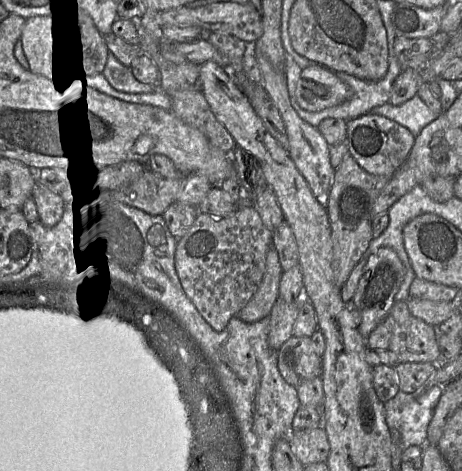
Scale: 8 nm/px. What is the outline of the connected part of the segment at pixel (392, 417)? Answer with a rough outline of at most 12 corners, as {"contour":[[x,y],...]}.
{"contour":[[443,386],[422,395],[399,390],[384,403],[404,449],[427,443]]}

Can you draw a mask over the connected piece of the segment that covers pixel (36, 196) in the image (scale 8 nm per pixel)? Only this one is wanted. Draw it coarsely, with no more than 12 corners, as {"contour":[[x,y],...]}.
{"contour":[[36,180],[31,197],[42,224],[61,220],[66,200]]}

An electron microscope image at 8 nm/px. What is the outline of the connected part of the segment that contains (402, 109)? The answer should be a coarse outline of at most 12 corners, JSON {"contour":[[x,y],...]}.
{"contour":[[418,94],[369,113],[397,122],[415,137],[440,115]]}

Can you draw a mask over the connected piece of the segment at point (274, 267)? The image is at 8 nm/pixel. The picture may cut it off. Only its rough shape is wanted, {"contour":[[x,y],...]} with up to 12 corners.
{"contour":[[271,246],[263,279],[237,313],[246,323],[270,316],[284,271]]}

